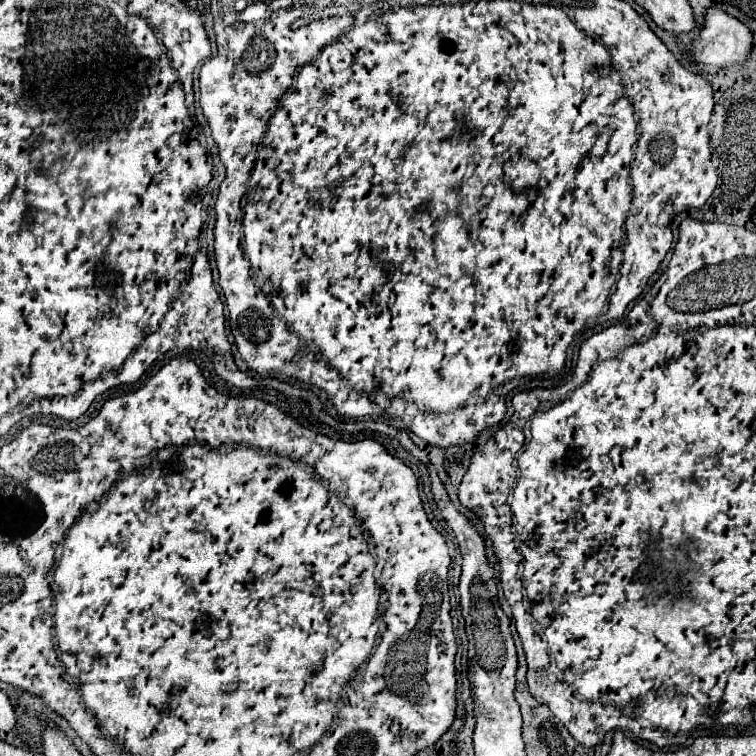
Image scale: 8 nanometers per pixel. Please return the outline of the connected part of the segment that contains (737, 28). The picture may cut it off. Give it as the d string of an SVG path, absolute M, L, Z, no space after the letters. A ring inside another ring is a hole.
M705 10L703 28L693 42L693 58L701 64L727 68L743 62L751 52L753 36L749 28L723 10Z

